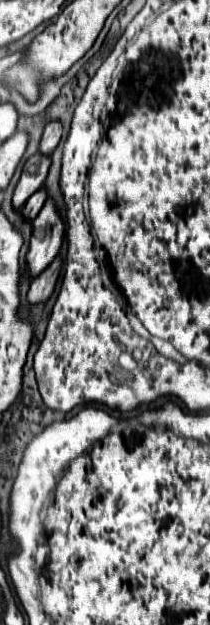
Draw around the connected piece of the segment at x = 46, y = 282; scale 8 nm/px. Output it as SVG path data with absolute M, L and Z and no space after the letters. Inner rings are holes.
M56 257L56 259L52 261L52 265L48 267L48 271L44 271L42 275L38 275L38 277L32 281L30 291L28 291L28 295L26 295L26 301L28 301L30 307L34 307L34 305L38 305L38 303L44 303L44 301L52 295L54 285L56 285L56 281L58 281L60 265L62 265L62 259Z

